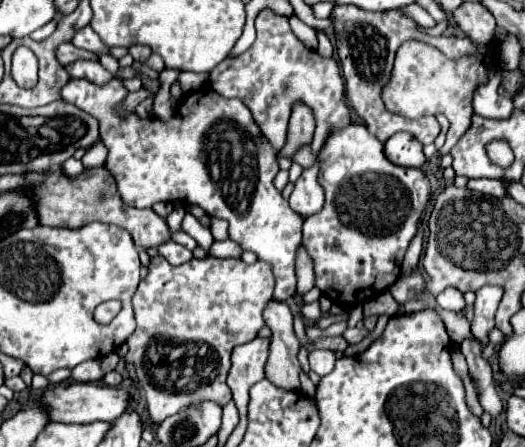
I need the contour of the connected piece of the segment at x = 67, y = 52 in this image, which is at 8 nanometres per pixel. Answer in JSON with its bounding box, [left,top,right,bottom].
[58,43,96,65]

